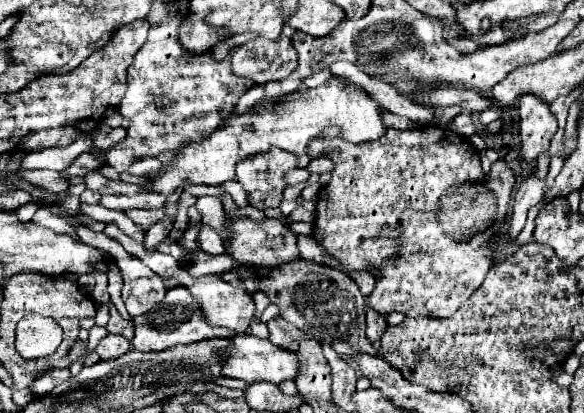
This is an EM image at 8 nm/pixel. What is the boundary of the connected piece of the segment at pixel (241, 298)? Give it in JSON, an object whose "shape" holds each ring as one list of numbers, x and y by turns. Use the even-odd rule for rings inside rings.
{"shape":[[201,275,189,285,191,295,201,305,205,321,213,327,229,327,237,333,245,333,249,319,255,313,253,297,217,275]]}

